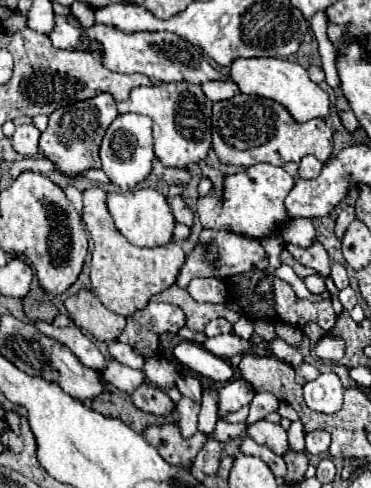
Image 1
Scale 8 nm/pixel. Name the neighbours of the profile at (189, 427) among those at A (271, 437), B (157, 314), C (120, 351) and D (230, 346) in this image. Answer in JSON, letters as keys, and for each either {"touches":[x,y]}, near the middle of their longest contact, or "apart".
{"A":"apart","B":"apart","C":"apart","D":"apart"}

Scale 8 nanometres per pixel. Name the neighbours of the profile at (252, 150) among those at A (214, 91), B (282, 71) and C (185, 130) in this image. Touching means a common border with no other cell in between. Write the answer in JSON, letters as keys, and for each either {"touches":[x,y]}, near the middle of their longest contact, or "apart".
{"A":{"touches":[227,98]},"B":{"touches":[282,106]},"C":{"touches":[210,125]}}

